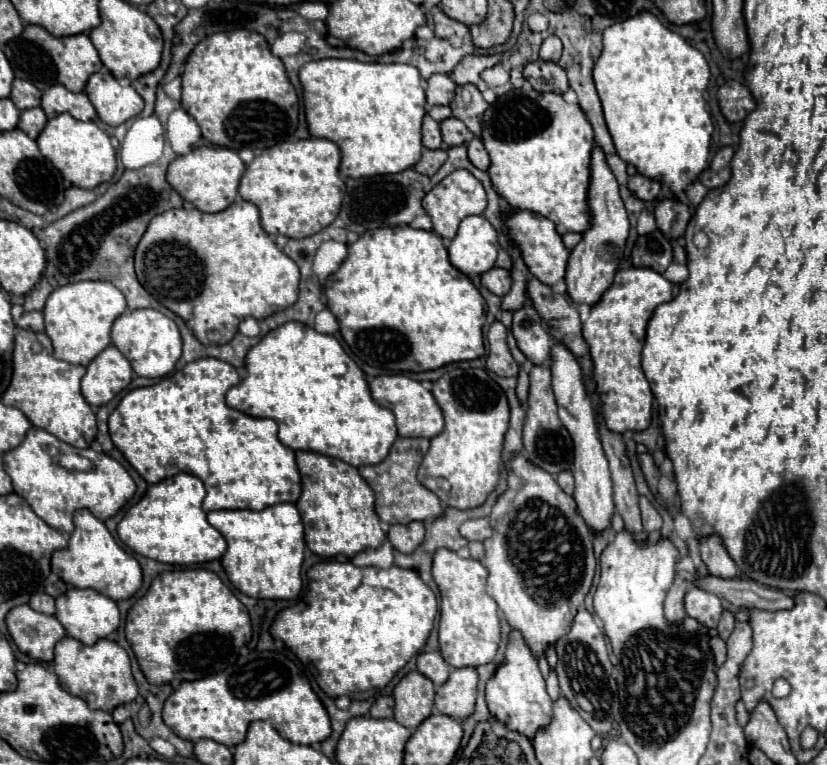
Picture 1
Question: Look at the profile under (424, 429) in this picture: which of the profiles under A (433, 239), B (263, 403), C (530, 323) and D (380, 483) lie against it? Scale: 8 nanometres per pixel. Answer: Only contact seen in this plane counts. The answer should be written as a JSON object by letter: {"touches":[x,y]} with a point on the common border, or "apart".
{"A":{"touches":[388,373]},"B":{"touches":[383,407]},"C":"apart","D":{"touches":[415,436]}}

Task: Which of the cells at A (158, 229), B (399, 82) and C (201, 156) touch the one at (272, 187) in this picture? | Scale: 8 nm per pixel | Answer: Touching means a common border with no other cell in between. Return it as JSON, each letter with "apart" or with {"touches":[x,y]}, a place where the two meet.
{"A":{"touches":[259,215]},"B":{"touches":[339,152]},"C":{"touches":[239,181]}}

